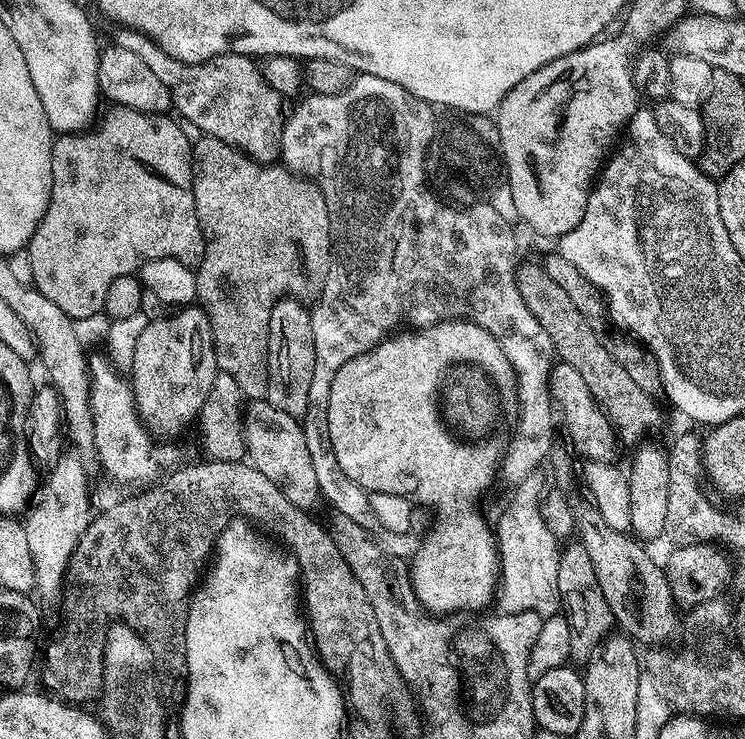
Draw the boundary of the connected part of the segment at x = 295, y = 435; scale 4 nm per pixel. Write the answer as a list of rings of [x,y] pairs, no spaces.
[[[267,399],[251,401],[242,421],[247,463],[262,470],[262,474],[266,474],[266,478],[270,478],[270,482],[274,482],[274,486],[294,502],[294,506],[313,509],[316,500],[319,501],[320,491],[310,450],[306,446],[303,423],[290,414],[282,414],[282,410],[268,403]]]

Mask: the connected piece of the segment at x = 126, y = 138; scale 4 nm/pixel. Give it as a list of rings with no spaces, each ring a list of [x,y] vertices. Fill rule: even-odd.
[[[114,106],[110,110],[104,121],[102,118],[95,126],[89,127],[83,132],[60,134],[53,139],[50,202],[46,206],[46,214],[42,214],[42,222],[38,222],[38,230],[34,230],[27,246],[33,270],[32,284],[42,294],[46,294],[46,298],[50,298],[50,302],[54,302],[54,306],[58,306],[58,310],[65,312],[74,322],[88,318],[95,312],[103,312],[106,290],[110,290],[110,282],[119,276],[133,275],[144,261],[154,258],[174,258],[188,268],[195,270],[200,267],[204,257],[204,231],[201,230],[198,222],[194,190],[192,189],[194,183],[192,175],[193,141],[188,140],[187,134],[180,129],[181,121],[179,119],[176,119],[177,121],[171,120],[171,115],[168,114],[139,112],[133,108]]]

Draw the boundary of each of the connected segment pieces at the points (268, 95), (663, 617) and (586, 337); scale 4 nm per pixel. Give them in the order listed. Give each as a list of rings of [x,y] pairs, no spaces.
[[[120,30],[117,33],[117,36],[114,36],[115,43],[126,46],[126,50],[134,50],[138,54],[138,58],[142,58],[142,62],[146,62],[146,66],[150,66],[150,70],[154,70],[154,74],[158,74],[158,78],[162,78],[162,82],[166,82],[172,95],[172,108],[180,111],[179,115],[185,121],[188,119],[197,128],[197,133],[213,136],[222,142],[233,144],[235,148],[241,150],[262,147],[264,132],[279,133],[282,127],[282,115],[280,116],[282,97],[265,82],[264,73],[253,57],[215,56],[213,60],[207,60],[201,64],[187,64],[181,60],[170,58],[148,36],[144,36],[140,32]]]
[[[573,499],[571,508],[575,520],[575,535],[578,543],[590,554],[591,565],[594,566],[598,585],[602,588],[606,602],[610,605],[613,621],[641,645],[649,646],[667,641],[667,637],[671,633],[673,635],[677,629],[678,614],[676,618],[676,601],[658,560],[656,564],[655,558],[644,549],[647,547],[639,539],[633,538],[628,532],[611,529],[591,499]]]
[[[517,263],[516,285],[518,294],[522,294],[522,302],[526,302],[530,309],[530,314],[534,314],[542,330],[550,334],[552,351],[558,357],[559,363],[574,366],[574,370],[582,374],[586,386],[590,386],[592,397],[607,413],[619,439],[623,443],[625,440],[626,443],[632,444],[631,446],[639,445],[645,439],[644,434],[648,427],[660,420],[660,412],[656,409],[651,394],[644,392],[643,386],[618,361],[612,360],[607,346],[604,345],[605,341],[592,329],[590,322],[582,318],[578,306],[570,302],[566,290],[562,290],[562,286],[558,286],[558,282],[554,282],[554,278],[546,274],[543,263]]]

